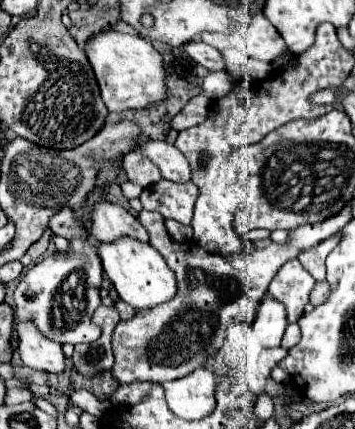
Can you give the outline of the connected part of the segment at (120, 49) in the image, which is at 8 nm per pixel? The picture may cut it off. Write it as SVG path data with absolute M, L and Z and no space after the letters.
M103 31L87 41L85 53L101 87L101 97L111 113L147 109L165 101L167 85L163 57L147 39L119 31Z

